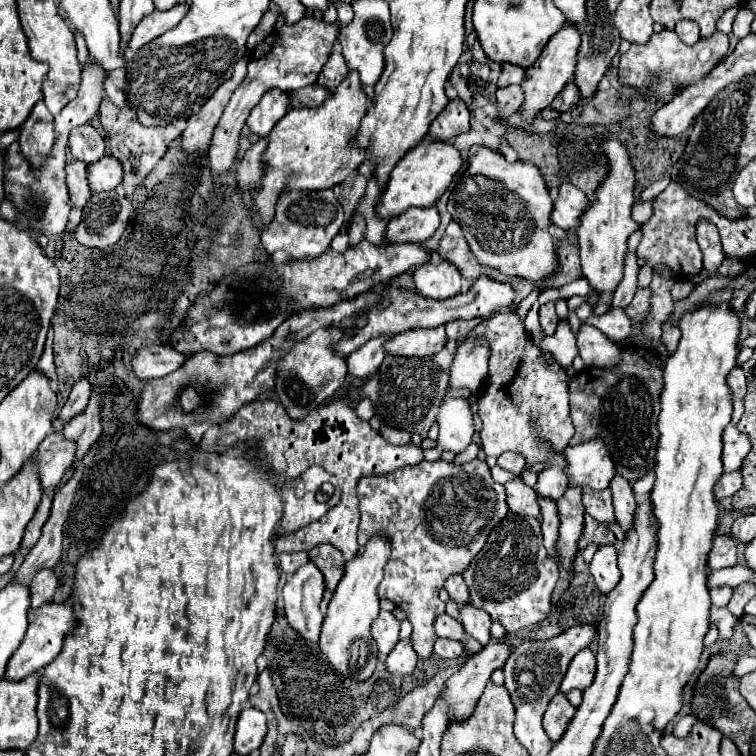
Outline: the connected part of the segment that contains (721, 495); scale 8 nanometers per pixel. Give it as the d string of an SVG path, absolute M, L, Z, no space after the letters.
M739 471L723 473L721 479L719 479L717 485L715 485L715 495L717 495L717 499L727 499L727 497L735 495L735 493L739 491L739 487L741 487L741 481L743 481L743 477L739 475Z

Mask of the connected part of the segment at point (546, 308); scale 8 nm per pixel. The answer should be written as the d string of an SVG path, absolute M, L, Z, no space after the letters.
M549 301L545 305L541 305L539 309L539 319L541 319L541 327L545 331L545 335L553 335L555 329L557 329L557 323L559 323L559 317L555 313L555 305Z

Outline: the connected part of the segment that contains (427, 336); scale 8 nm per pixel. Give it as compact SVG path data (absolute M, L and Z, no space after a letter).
M445 327L437 329L411 329L389 337L383 343L387 355L397 357L431 357L443 349L447 341Z

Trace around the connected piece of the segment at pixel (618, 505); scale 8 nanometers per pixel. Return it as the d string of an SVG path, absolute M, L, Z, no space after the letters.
M619 475L613 477L611 485L609 485L611 493L613 493L613 505L615 505L615 515L617 515L617 523L623 527L623 531L631 531L633 521L635 521L635 511L637 511L637 503L631 491L631 483Z

